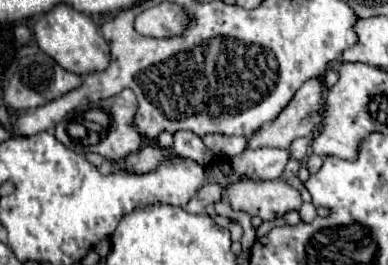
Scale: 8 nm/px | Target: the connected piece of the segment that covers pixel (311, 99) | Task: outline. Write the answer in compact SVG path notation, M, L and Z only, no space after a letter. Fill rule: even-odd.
M310 78L308 82L302 84L302 88L296 92L292 102L282 110L282 114L268 126L256 130L252 138L248 140L248 148L288 148L296 138L310 136L314 130L322 126L322 114L324 114L324 82L320 78Z

